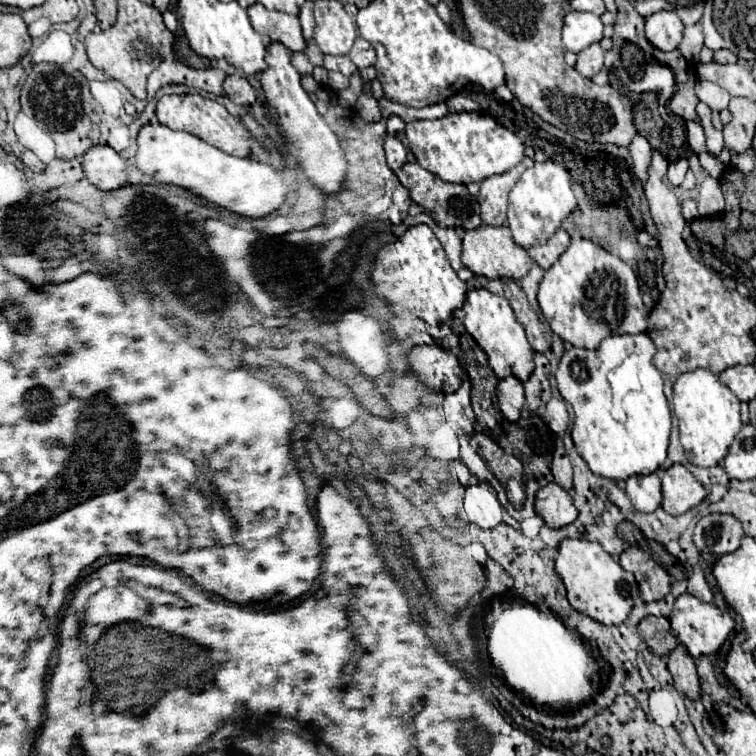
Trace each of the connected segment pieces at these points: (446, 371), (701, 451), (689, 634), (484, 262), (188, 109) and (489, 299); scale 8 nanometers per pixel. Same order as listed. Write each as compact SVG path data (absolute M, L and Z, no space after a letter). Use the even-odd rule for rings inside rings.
M418 345L410 351L408 359L412 371L428 389L452 393L462 383L462 367L456 355L438 345Z
M708 369L682 373L674 383L674 407L673 394L667 399L672 418L675 416L675 420L680 423L680 441L684 445L688 461L698 467L720 465L728 453L728 447L732 445L732 439L742 427L740 399L724 383L720 383L718 375Z
M680 595L674 603L674 611L670 615L670 625L672 625L672 633L676 635L676 639L686 645L688 653L694 659L698 659L700 655L712 655L720 649L720 645L726 641L728 633L734 627L734 621L728 611L718 609L714 603L698 601L692 595Z
M480 225L478 229L466 231L464 239L462 239L462 263L474 273L474 275L482 275L488 279L500 279L500 277L508 277L514 281L520 281L528 275L530 267L534 265L532 257L514 243L510 229L504 227L490 227L490 225Z
M164 95L158 101L156 117L160 119L162 125L166 125L170 129L180 129L180 131L192 133L192 135L200 137L202 141L222 149L228 155L236 155L236 157L248 157L250 155L248 129L236 117L232 117L224 105L220 105L212 99L206 99L202 95Z
M472 289L466 295L464 307L457 309L454 316L462 321L466 331L484 349L484 353L488 355L488 365L494 369L498 379L514 375L520 381L526 381L530 377L530 373L534 371L534 361L532 361L534 351L526 341L524 327L516 321L514 311L504 297L494 295L486 289Z

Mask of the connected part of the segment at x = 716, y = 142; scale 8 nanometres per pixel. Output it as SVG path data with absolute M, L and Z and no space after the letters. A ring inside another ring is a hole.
M698 103L696 105L696 113L702 121L702 127L706 131L706 145L708 145L708 151L722 151L724 147L724 137L722 137L722 131L714 129L712 123L710 123L710 107L706 103Z

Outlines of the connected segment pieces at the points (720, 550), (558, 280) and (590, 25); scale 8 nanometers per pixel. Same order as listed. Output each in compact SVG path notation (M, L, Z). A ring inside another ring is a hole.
M706 515L694 529L694 543L704 553L726 555L740 547L742 525L732 515Z
M572 239L570 247L544 273L538 303L552 331L566 343L582 349L600 347L608 335L644 333L648 323L648 309L642 303L632 267L588 239Z
M570 11L564 17L564 29L562 29L562 43L568 51L580 53L586 49L592 41L602 39L602 21L596 15L582 13L582 11ZM570 17L582 17L582 21L570 21Z

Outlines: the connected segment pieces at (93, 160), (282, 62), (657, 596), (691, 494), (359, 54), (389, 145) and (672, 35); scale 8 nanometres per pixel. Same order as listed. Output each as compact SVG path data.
M90 147L82 161L84 173L92 185L102 191L114 191L128 185L126 161L112 147Z
M270 43L266 63L268 69L260 73L260 83L266 93L268 103L278 111L280 129L286 141L290 143L294 157L298 159L304 175L324 195L334 195L344 189L344 181L348 175L348 161L344 157L344 151L338 143L336 133L326 125L326 121L318 115L316 105L310 101L308 93L300 85L300 73L290 63L290 49L286 49L282 43Z
M628 547L620 555L620 565L626 571L634 573L644 603L654 603L664 599L664 595L668 595L670 575L664 569L660 569L660 565L656 565L654 559L640 547Z
M672 465L662 471L662 495L662 509L670 515L682 515L700 505L708 493L684 465Z
M358 37L354 41L354 47L350 49L348 57L356 63L356 67L360 71L366 69L366 67L372 67L376 63L376 51L372 51L372 45L366 39L362 39L362 37Z
M386 133L386 137L384 137L384 151L386 151L388 165L390 165L392 171L396 171L400 165L406 163L406 149L404 149L402 141L396 135Z
M658 11L646 19L646 37L660 51L674 51L682 41L684 25L674 11Z

